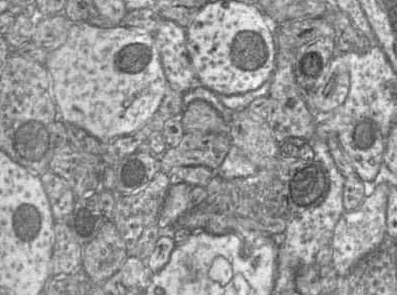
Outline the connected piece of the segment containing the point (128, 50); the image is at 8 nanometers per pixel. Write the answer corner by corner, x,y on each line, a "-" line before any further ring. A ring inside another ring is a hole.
72,23
65,43
49,53
45,66
51,77
60,119
84,129
100,142
134,132
145,125
158,110
168,89
154,35
123,23
109,27

